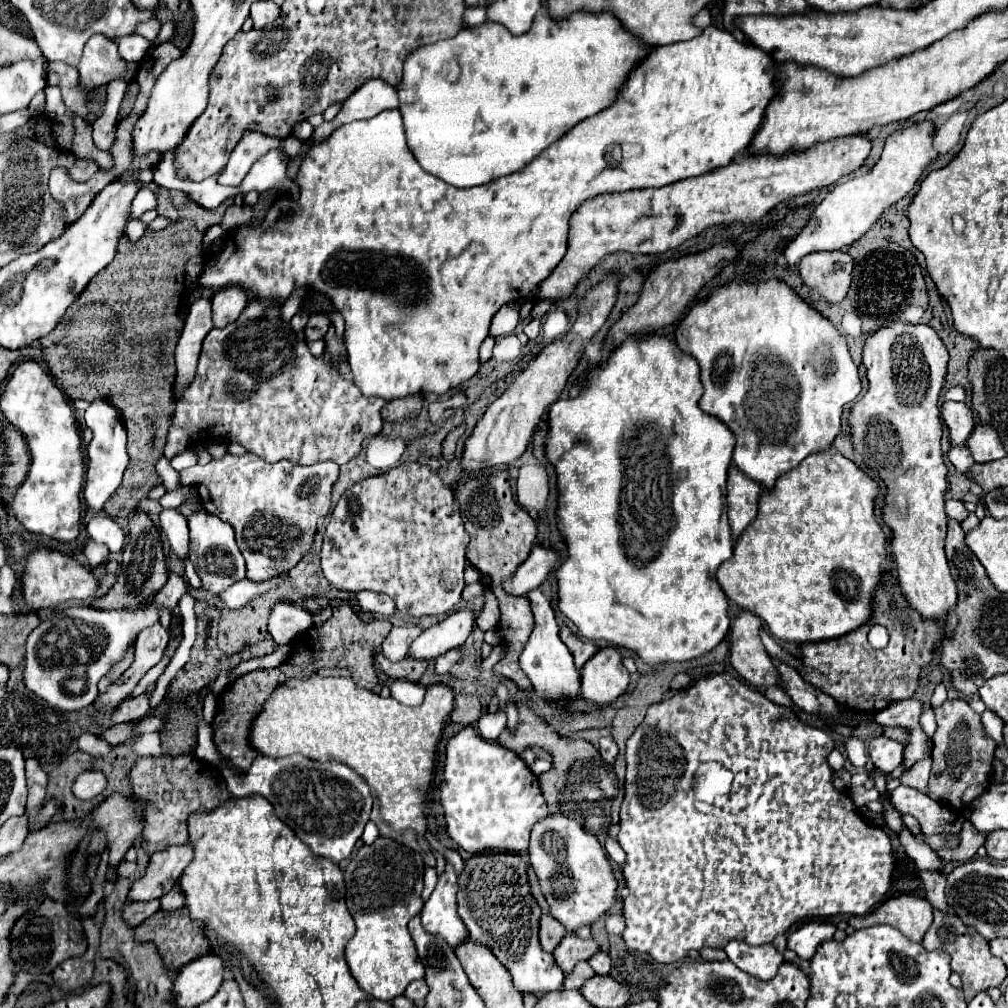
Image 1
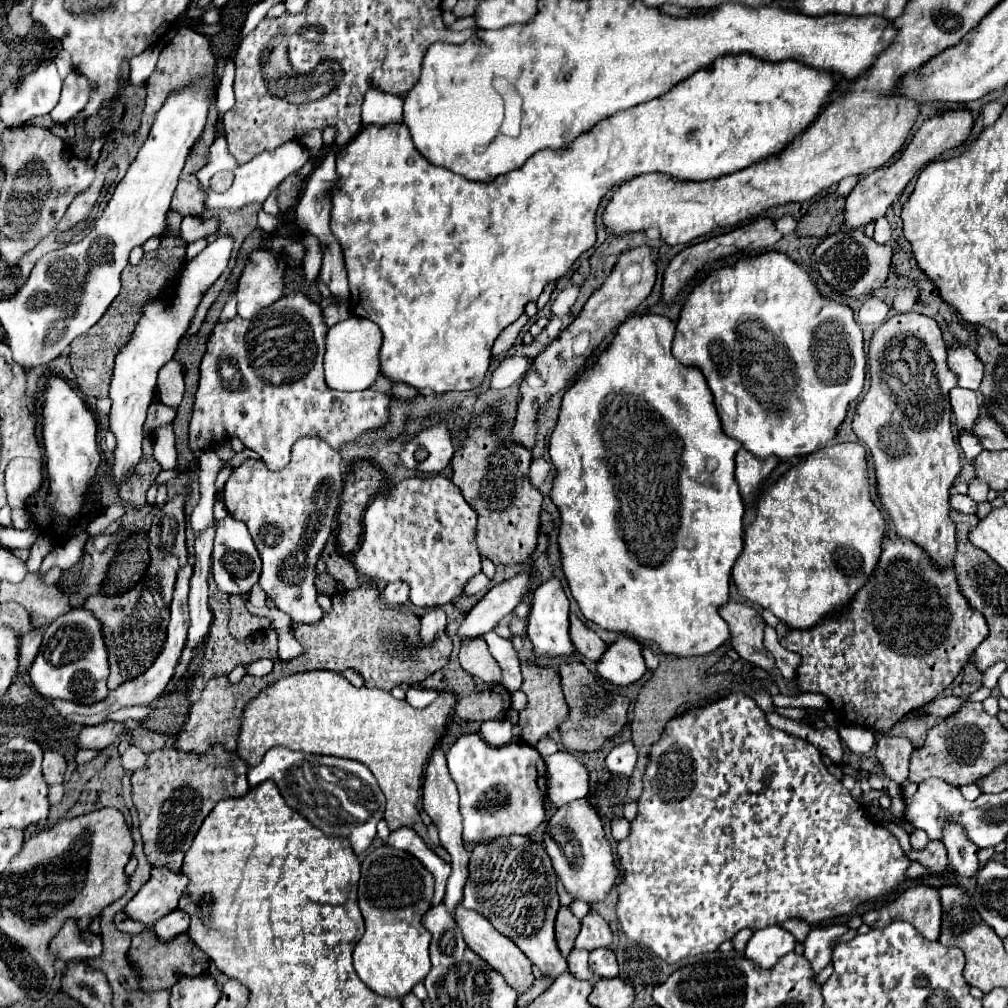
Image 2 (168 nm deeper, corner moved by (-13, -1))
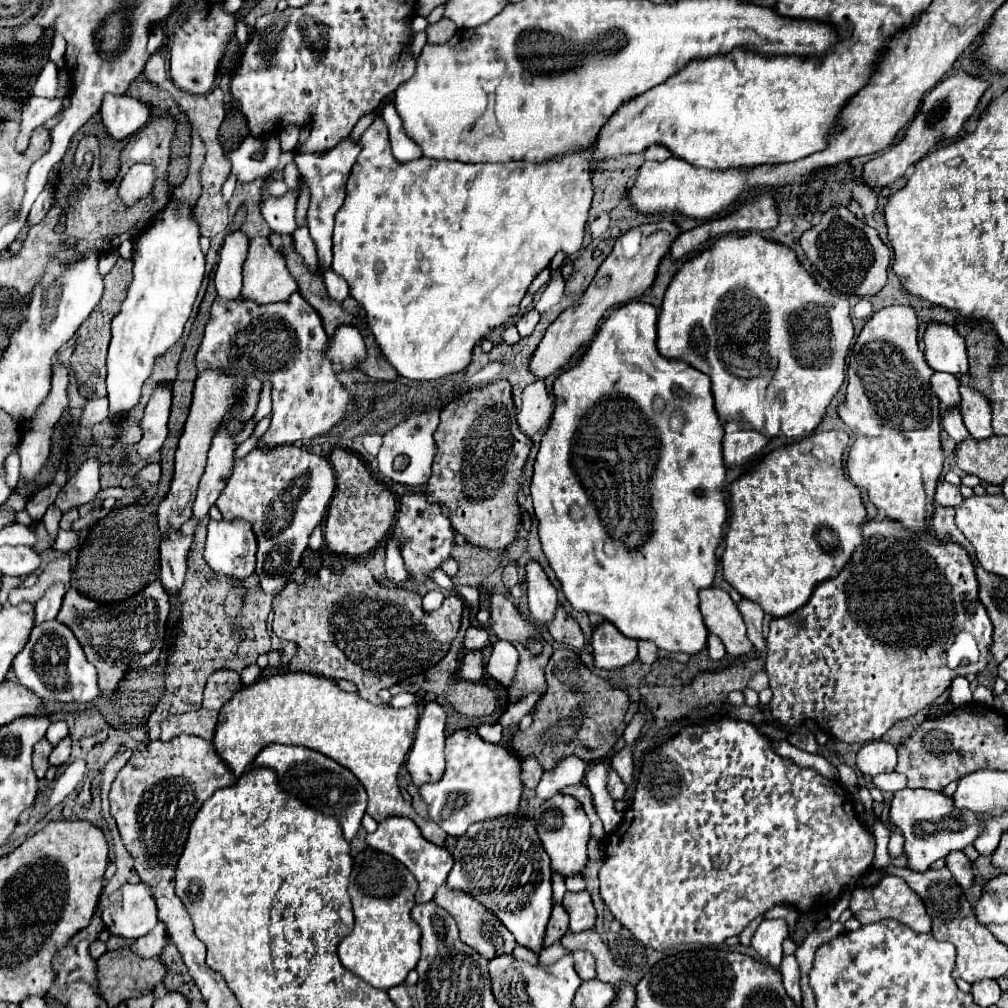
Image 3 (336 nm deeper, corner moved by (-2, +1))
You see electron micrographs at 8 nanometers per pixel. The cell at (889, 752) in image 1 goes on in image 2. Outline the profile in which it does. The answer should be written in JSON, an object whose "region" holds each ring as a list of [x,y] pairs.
{"region":[[[876,734],[876,760],[882,766],[884,776],[888,776],[894,782],[904,782],[908,778],[908,764],[910,754],[914,752],[914,746],[908,738],[902,736],[886,736]]]}

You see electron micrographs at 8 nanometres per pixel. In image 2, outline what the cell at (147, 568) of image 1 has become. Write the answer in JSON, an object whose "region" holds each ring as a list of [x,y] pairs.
{"region":[[[188,490],[180,492],[178,496],[168,500],[162,506],[162,510],[156,514],[148,532],[150,566],[144,578],[136,584],[136,588],[118,596],[96,594],[86,598],[84,602],[84,610],[92,612],[102,624],[102,632],[108,648],[108,660],[110,660],[110,676],[108,676],[110,690],[146,672],[156,660],[156,654],[162,652],[164,648],[164,636],[170,620],[170,600],[174,592],[176,574],[178,574],[178,568],[186,564],[186,558],[188,558],[186,516],[184,516],[186,496],[188,496]]]}

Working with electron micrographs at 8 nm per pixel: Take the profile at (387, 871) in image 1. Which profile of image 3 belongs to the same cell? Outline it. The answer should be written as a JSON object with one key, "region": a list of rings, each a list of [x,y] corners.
{"region":[[[365,848],[357,854],[349,896],[355,912],[353,932],[339,944],[339,960],[355,976],[379,990],[389,990],[403,984],[405,976],[415,968],[419,960],[421,930],[411,920],[411,908],[415,906],[417,880],[413,874],[393,856]]]}

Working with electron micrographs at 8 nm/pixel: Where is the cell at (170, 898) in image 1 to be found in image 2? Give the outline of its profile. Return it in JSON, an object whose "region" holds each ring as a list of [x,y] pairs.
{"region":[[[174,910],[174,912],[166,914],[164,918],[160,918],[152,930],[156,932],[156,938],[172,940],[180,934],[186,934],[188,926],[190,926],[190,916],[182,910]]]}

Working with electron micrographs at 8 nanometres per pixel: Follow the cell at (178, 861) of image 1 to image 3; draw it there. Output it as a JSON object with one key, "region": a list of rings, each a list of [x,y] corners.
{"region":[[[145,882],[125,884],[109,896],[109,906],[101,918],[111,934],[135,940],[145,936],[157,924],[157,902],[153,890]]]}

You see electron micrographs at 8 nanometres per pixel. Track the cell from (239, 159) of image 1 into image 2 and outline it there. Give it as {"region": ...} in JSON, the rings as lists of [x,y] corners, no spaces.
{"region":[[[370,90],[362,104],[362,122],[370,124],[402,124],[402,98],[394,94],[384,94],[380,90]]]}

